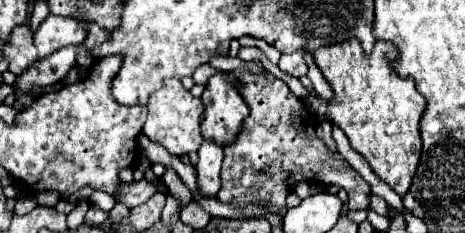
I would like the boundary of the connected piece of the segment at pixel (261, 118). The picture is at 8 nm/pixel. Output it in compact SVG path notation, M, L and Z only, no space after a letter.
M235 69L237 77L243 81L241 95L249 107L249 117L243 121L243 129L237 139L225 145L225 159L221 167L221 191L219 201L225 203L275 203L285 213L285 197L293 191L299 181L315 181L325 185L337 185L349 195L349 209L369 209L369 185L363 177L349 167L347 161L337 161L317 135L313 135L315 121L309 109L293 95L287 83L277 77L253 75L247 69Z

